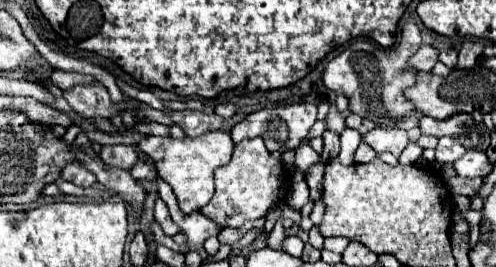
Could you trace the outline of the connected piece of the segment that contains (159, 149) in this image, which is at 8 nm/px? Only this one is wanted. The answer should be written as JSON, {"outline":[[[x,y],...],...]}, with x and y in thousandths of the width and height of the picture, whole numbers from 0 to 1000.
{"outline":[[[419,491],[395,521],[383,521],[383,513],[347,521],[347,513],[294,506],[282,536],[274,536],[274,551],[315,603],[323,663],[347,700],[351,730],[359,738],[363,783],[371,798],[399,790],[427,745],[431,640],[435,640],[435,625],[452,625],[452,610],[464,603],[468,566],[472,566],[468,513],[456,491]]]}

